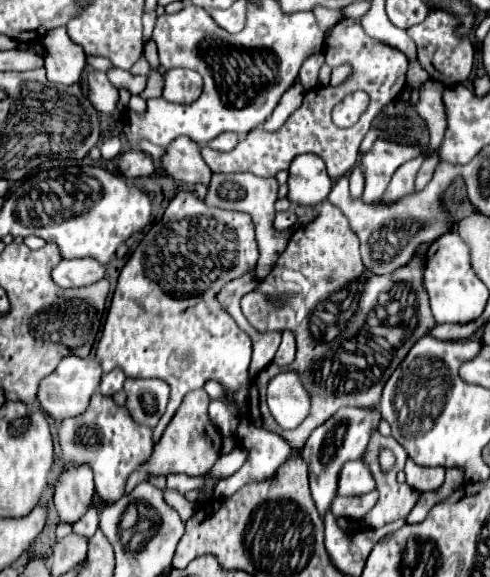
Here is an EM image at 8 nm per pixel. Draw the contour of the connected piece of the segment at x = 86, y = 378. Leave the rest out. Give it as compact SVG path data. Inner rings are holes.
M70 355L62 359L60 365L46 379L42 379L38 387L38 403L56 421L76 417L86 411L90 395L100 385L100 379L102 379L102 367L96 359L82 359L82 357Z

